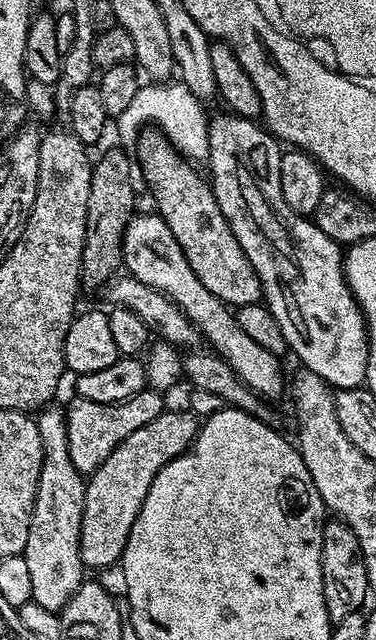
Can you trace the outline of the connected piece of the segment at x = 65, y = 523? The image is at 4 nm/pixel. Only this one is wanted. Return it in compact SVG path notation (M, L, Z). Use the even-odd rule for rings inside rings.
M49 406L36 413L39 438L43 442L43 462L39 470L37 497L29 519L27 546L23 557L31 578L32 601L51 613L60 613L83 582L81 563L81 523L83 522L86 477L71 463L67 454L65 408Z

